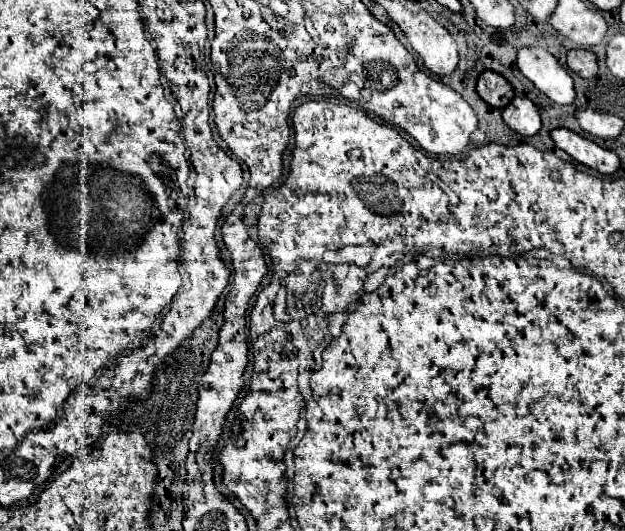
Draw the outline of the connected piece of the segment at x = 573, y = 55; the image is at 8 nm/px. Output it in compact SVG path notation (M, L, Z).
M571 49L567 53L567 65L583 79L591 79L597 73L597 57L591 49Z

